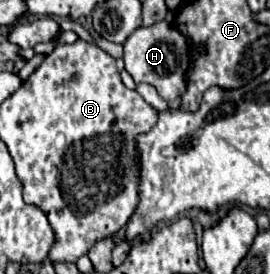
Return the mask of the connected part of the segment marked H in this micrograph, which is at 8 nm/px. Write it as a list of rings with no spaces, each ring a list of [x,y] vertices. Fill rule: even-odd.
[[[166,21],[154,23],[152,27],[140,27],[124,43],[124,63],[136,83],[154,85],[162,99],[176,103],[176,99],[184,95],[184,75],[188,73],[190,63],[188,39],[184,39],[184,35]]]

